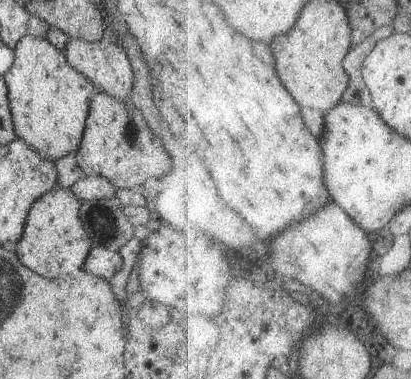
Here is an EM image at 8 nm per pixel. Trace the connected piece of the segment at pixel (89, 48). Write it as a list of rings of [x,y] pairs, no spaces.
[[[105,30],[103,38],[99,42],[88,43],[84,40],[69,38],[66,47],[63,49],[68,63],[86,79],[89,79],[100,92],[104,92],[119,102],[129,101],[129,95],[133,88],[135,75],[133,67],[124,49],[118,45],[112,37],[112,33]]]

